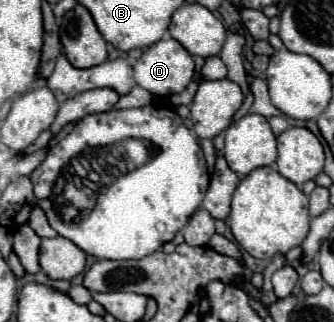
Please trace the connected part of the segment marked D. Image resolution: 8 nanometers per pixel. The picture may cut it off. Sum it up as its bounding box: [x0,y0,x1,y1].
[135,39,193,95]

